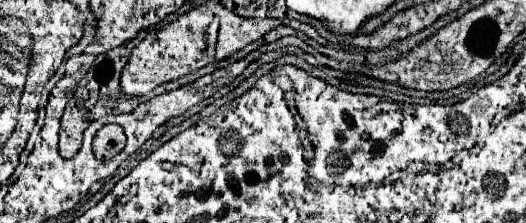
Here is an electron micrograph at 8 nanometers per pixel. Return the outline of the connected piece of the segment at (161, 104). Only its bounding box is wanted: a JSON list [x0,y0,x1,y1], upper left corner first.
[103,75,215,157]

